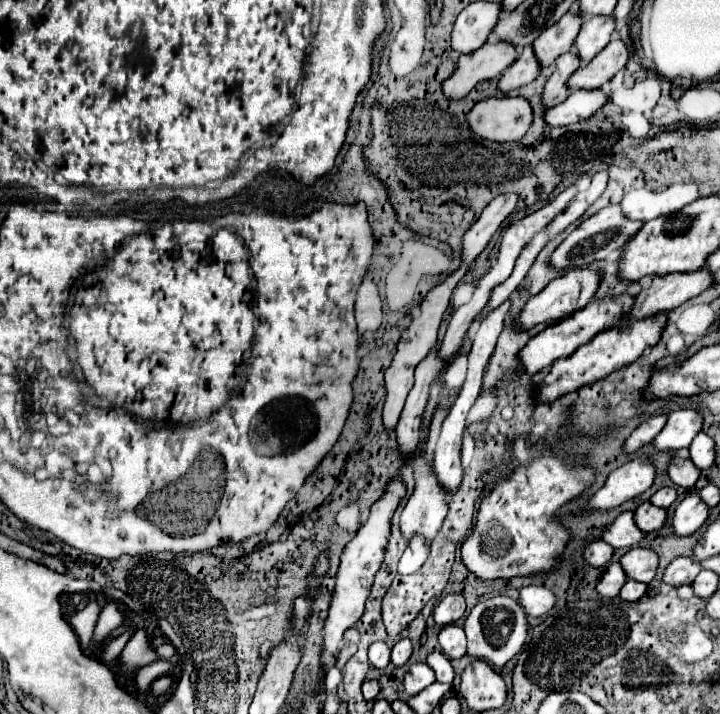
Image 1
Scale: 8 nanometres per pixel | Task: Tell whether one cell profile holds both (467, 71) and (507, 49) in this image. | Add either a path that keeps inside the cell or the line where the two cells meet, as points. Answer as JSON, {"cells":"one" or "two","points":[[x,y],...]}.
{"cells":"one","points":[[485,55]]}

